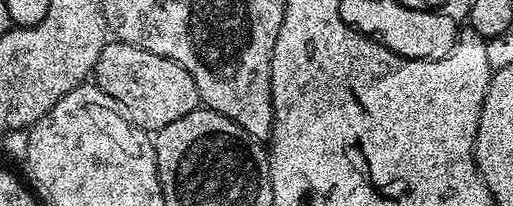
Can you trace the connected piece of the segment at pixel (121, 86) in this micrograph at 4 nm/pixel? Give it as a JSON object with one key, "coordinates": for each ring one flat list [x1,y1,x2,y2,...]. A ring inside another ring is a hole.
{"coordinates":[[108,42,97,58,93,80,148,134,161,131,169,122,177,122,177,118,185,118,185,114,201,104,197,82,193,82,193,74,189,74,185,66,161,54,149,54,149,50,141,50,141,46]]}

